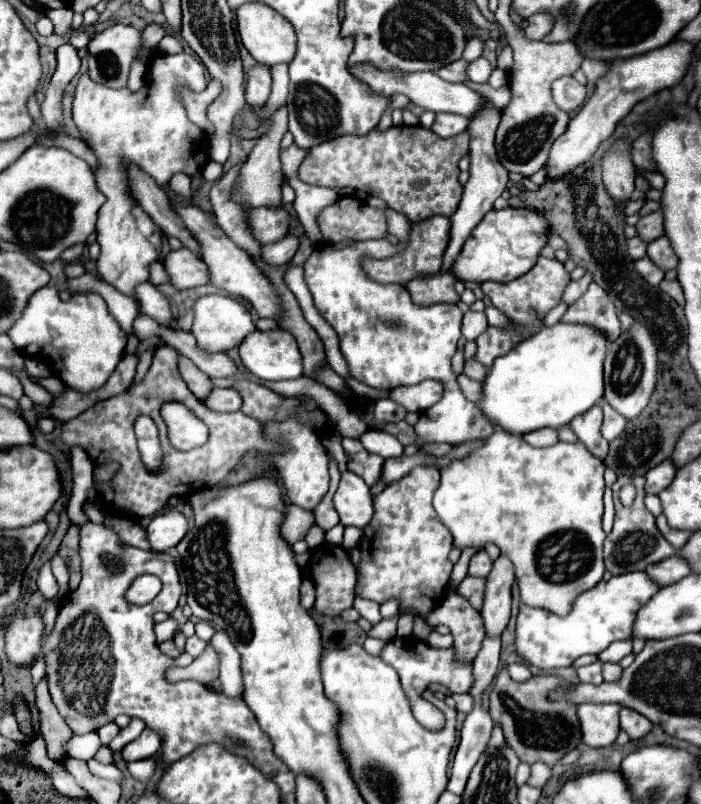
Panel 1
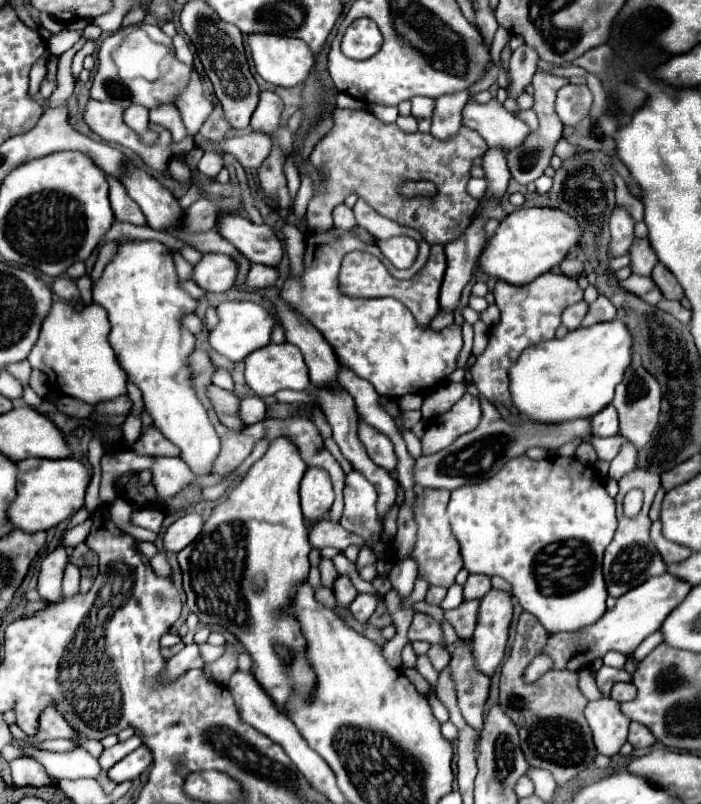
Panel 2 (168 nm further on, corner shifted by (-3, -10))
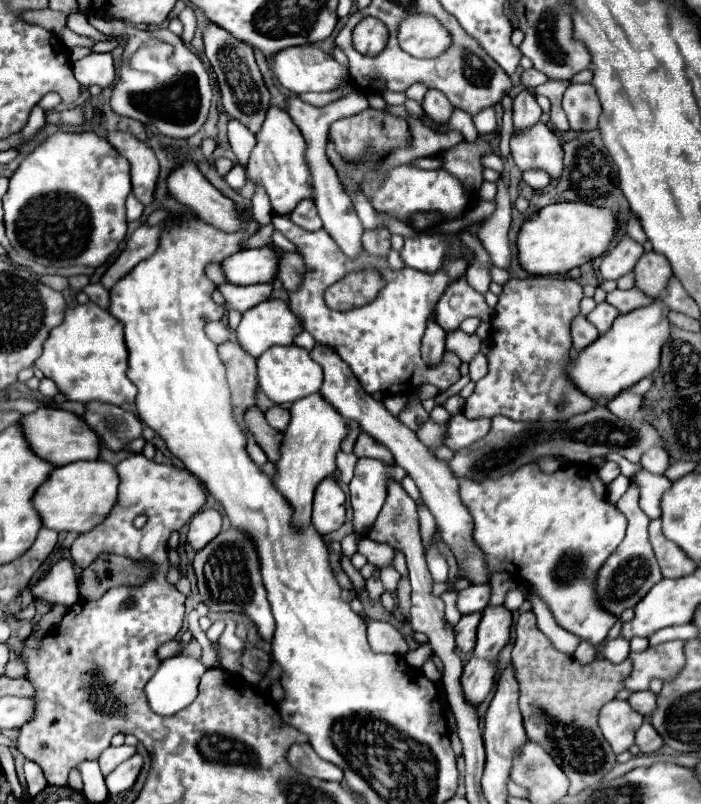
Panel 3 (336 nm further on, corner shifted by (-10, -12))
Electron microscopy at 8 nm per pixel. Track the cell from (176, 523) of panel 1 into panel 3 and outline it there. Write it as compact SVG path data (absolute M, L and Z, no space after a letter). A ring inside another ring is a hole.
M202 510L198 512L190 524L188 524L188 534L186 534L186 544L192 546L194 550L204 548L210 538L214 538L222 528L222 516L218 510Z

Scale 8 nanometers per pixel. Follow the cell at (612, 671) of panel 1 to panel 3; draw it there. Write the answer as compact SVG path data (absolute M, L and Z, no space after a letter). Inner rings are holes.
M644 690L644 692L632 692L630 698L628 698L628 704L638 710L642 716L648 716L652 710L654 710L654 704L656 704L656 696L650 692L650 690Z

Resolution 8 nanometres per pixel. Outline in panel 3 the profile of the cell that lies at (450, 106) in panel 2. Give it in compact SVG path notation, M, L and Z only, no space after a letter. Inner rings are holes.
M428 90L428 94L424 96L424 102L422 102L422 108L424 108L426 116L430 116L438 124L448 124L450 116L454 112L454 106L450 104L450 100L446 96L442 96L442 92L438 92L438 90Z

